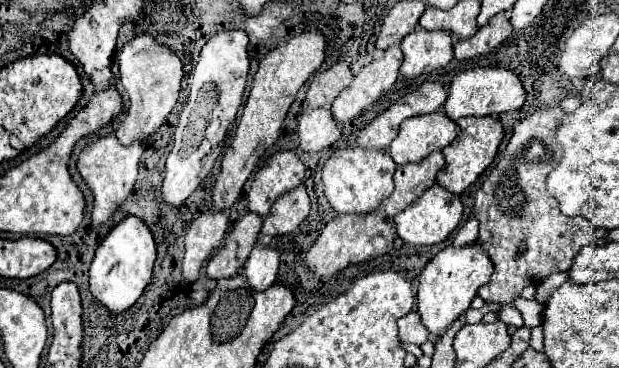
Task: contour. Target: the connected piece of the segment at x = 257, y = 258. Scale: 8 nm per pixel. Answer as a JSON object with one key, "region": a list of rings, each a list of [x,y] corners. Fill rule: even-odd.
{"region":[[[256,243],[246,261],[246,277],[250,287],[258,291],[268,289],[278,277],[278,259],[280,259],[278,249]]]}

